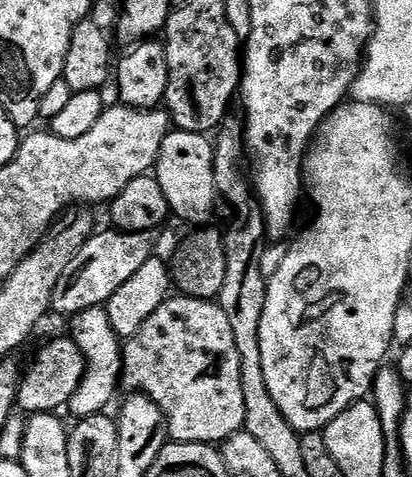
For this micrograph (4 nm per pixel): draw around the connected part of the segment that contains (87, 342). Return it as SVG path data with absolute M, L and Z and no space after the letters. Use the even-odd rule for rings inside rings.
M104 307L88 308L76 313L72 317L73 339L79 346L79 350L85 359L85 373L81 379L79 390L73 396L71 409L73 408L76 419L85 419L89 416L100 415L108 408L109 403L117 396L117 384L122 383L121 357L123 355L122 337L113 333L111 318L107 318Z

